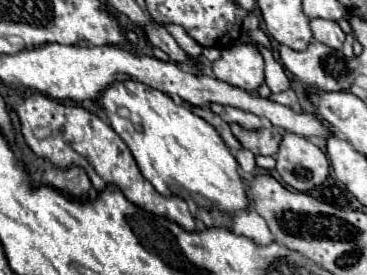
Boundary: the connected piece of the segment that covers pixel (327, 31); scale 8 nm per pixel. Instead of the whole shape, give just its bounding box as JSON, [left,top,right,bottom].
[310,19,346,49]

